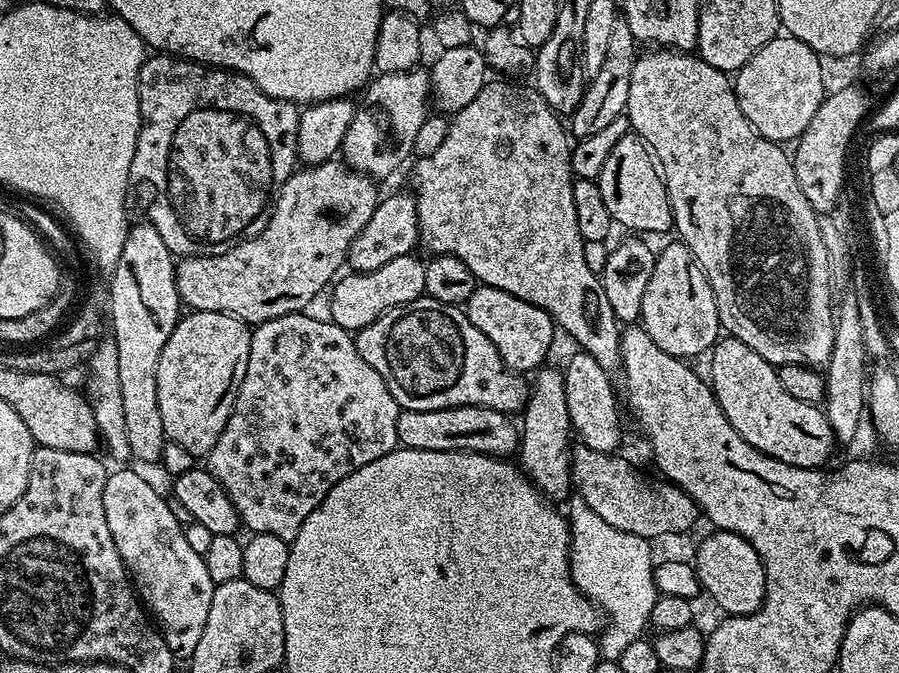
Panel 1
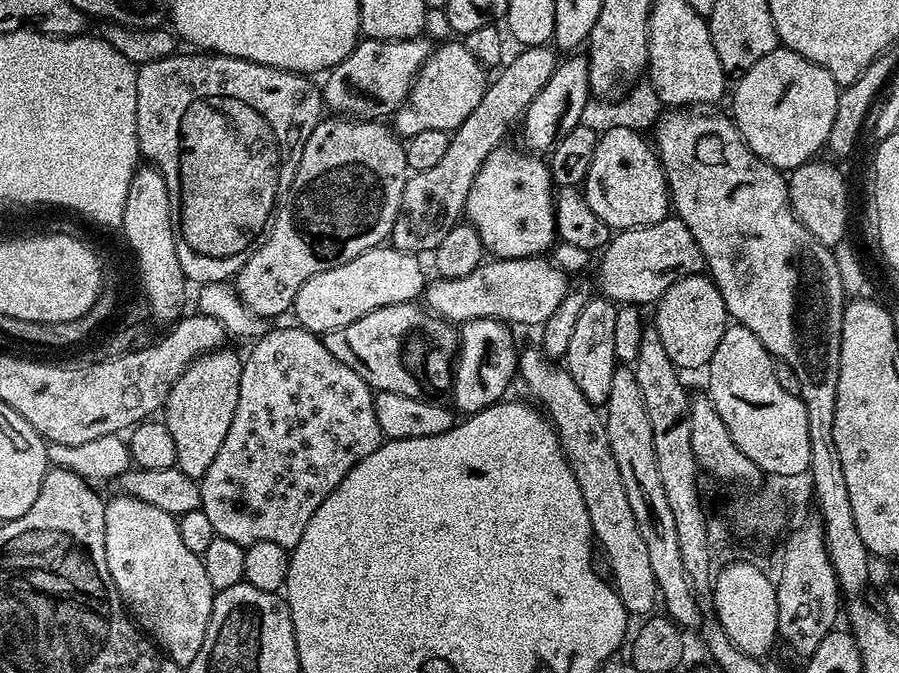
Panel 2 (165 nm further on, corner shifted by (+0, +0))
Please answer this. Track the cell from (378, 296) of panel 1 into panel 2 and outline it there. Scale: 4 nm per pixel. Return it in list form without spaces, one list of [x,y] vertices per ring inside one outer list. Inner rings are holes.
[[[391,246],[371,248],[358,258],[350,258],[345,264],[334,264],[331,268],[314,274],[298,290],[291,311],[296,312],[295,323],[308,332],[323,334],[337,332],[350,322],[358,322],[366,314],[382,306],[413,303],[426,287],[421,257],[403,252]]]

